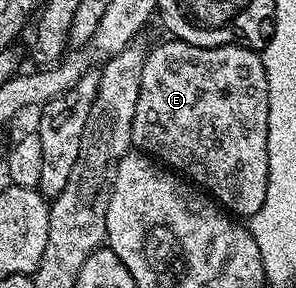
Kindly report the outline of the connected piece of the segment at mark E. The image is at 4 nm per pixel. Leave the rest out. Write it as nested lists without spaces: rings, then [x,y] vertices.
[[[167,38],[164,44],[156,46],[152,52],[146,53],[141,70],[141,88],[137,98],[137,114],[133,114],[133,130],[131,143],[138,151],[162,162],[168,169],[182,174],[190,183],[206,192],[216,204],[222,206],[232,217],[250,218],[265,206],[265,190],[269,182],[269,154],[267,139],[269,138],[269,82],[265,74],[263,57],[256,49],[243,48],[240,44],[226,44],[216,48],[193,46],[184,40]]]

